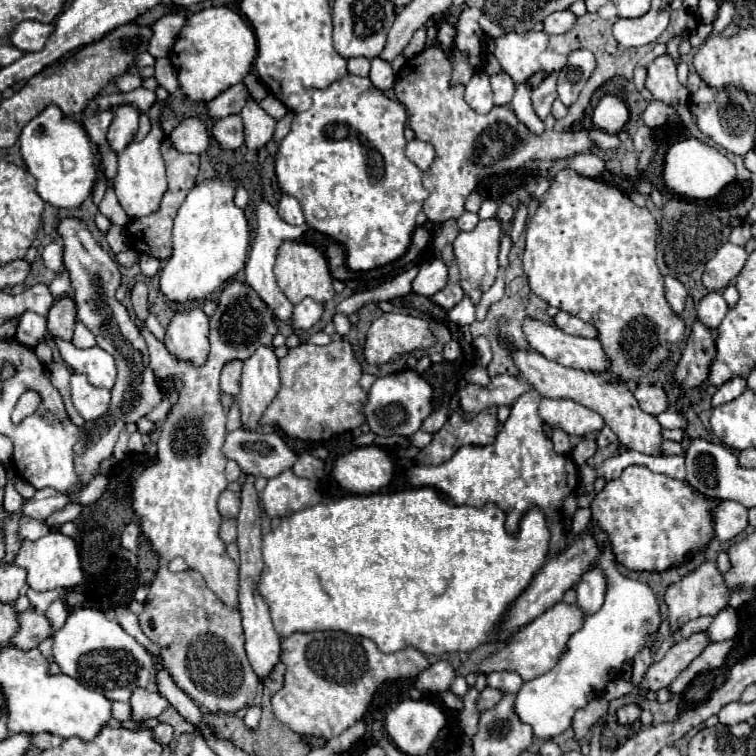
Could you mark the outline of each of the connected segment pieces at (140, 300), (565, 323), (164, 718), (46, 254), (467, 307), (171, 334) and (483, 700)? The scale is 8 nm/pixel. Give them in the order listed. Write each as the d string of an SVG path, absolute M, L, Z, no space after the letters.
M135 283L133 289L131 289L131 305L137 313L137 319L139 321L145 321L147 315L149 315L149 309L147 309L147 285L145 283Z
M559 311L555 317L555 325L569 333L569 335L577 335L577 337L589 337L589 339L595 339L597 337L597 329L589 323L585 323L583 319L571 315L571 313L565 313L565 311Z
M167 707L159 717L157 717L159 723L169 723L173 729L175 729L175 735L173 735L173 743L177 741L179 735L183 735L183 731L195 731L193 725L189 725L173 707Z
M53 239L53 241L41 251L41 257L43 257L45 265L47 265L51 271L65 271L65 267L63 267L63 249L61 249L59 239Z
M463 297L463 301L449 311L449 319L457 325L471 325L475 321L475 305L469 301L469 297Z
M199 307L173 313L167 331L165 347L181 359L189 359L195 365L203 365L209 355L209 317Z
M485 687L485 689L481 691L481 695L479 695L477 707L479 707L481 711L493 709L493 707L495 707L495 705L501 701L501 697L503 697L503 691L499 691L499 689L493 689L493 687Z

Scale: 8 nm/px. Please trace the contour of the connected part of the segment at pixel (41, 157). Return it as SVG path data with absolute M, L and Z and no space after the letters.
M49 105L33 121L25 125L19 137L19 149L25 167L37 179L37 193L41 195L43 201L55 207L73 209L79 207L91 195L91 187L97 181L97 167L91 139L79 127L77 121L65 117L61 109L57 109L55 105Z

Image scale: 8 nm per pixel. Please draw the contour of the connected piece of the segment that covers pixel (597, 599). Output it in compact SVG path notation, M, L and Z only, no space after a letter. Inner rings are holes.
M599 565L585 571L577 583L577 605L585 615L593 615L601 609L607 593L607 577Z

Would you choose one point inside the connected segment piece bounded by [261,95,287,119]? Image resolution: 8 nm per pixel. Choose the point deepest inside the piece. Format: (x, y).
(274, 107)

